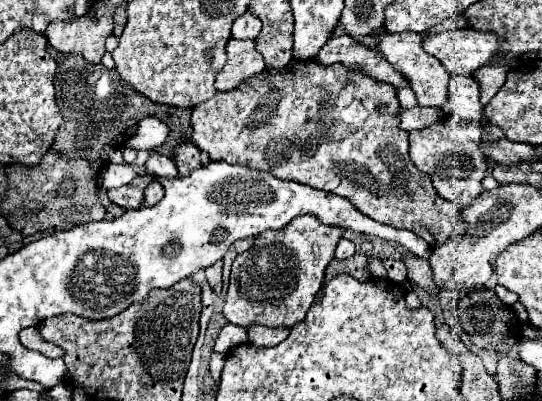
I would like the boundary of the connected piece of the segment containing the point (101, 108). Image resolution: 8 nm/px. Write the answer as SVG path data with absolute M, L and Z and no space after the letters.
M48 47L48 53L58 63L54 87L56 87L56 105L60 107L60 113L64 117L64 123L60 125L52 145L58 153L64 153L68 157L88 159L90 163L94 163L92 169L100 171L108 167L108 153L112 149L118 149L124 141L128 141L128 137L136 133L136 125L144 117L154 115L154 117L160 117L170 127L170 135L162 145L162 155L174 157L174 147L178 143L176 137L186 137L192 109L158 105L146 99L144 95L140 95L138 91L134 91L132 85L122 81L116 69L108 71L102 63L98 65L88 63L82 55L60 53L52 47Z

